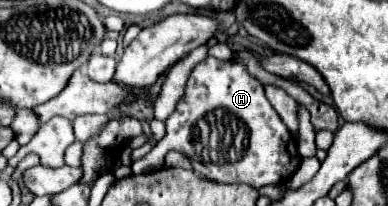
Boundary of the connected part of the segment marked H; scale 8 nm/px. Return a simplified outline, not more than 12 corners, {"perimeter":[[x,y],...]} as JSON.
{"perimeter":[[200,61],[134,173],[184,153],[218,183],[282,185],[302,157],[244,63]]}

